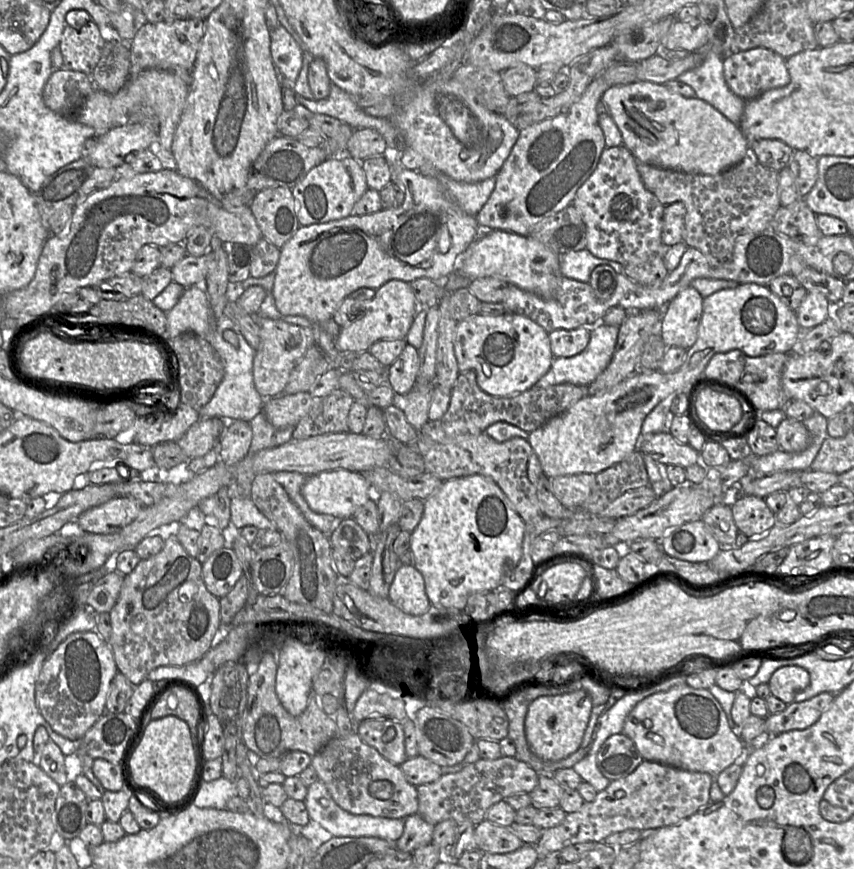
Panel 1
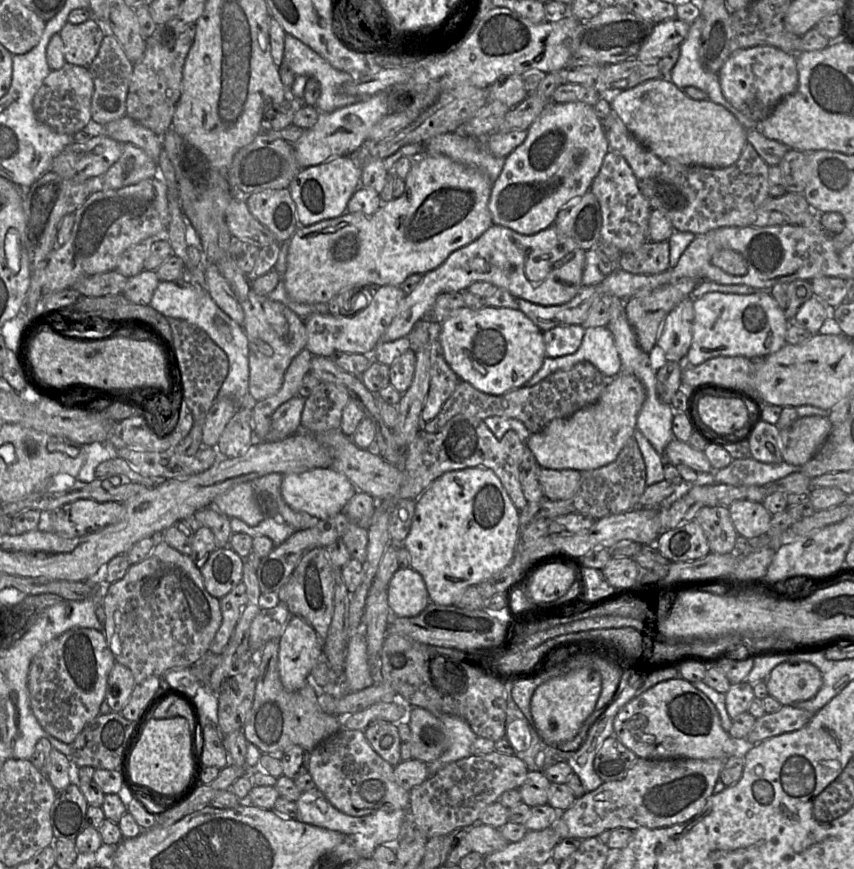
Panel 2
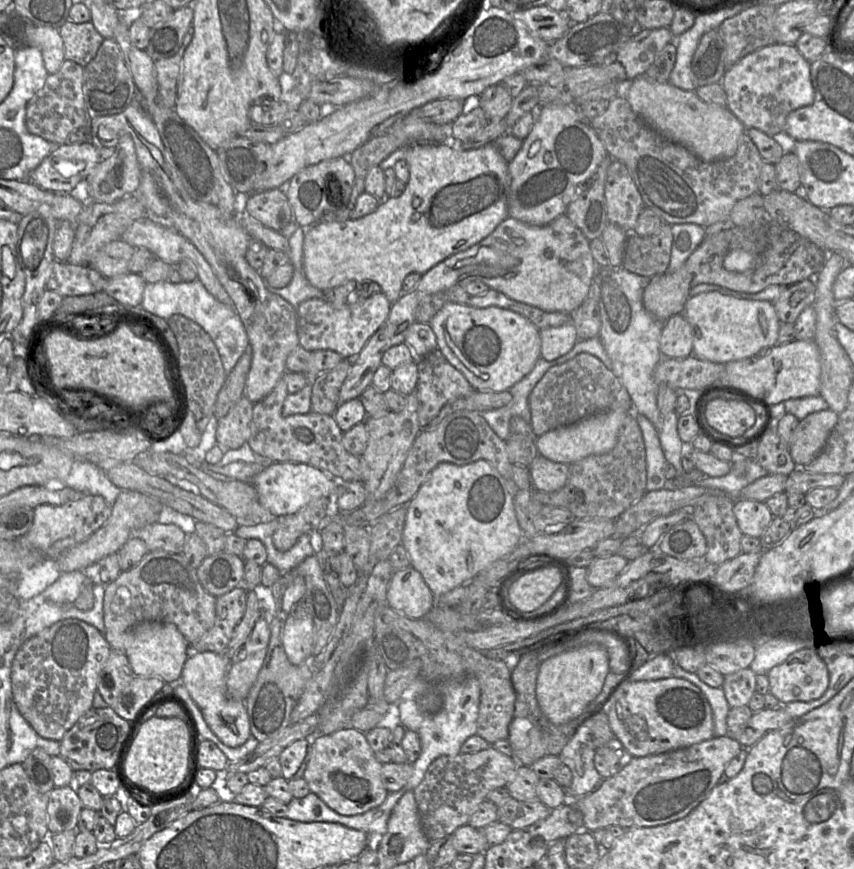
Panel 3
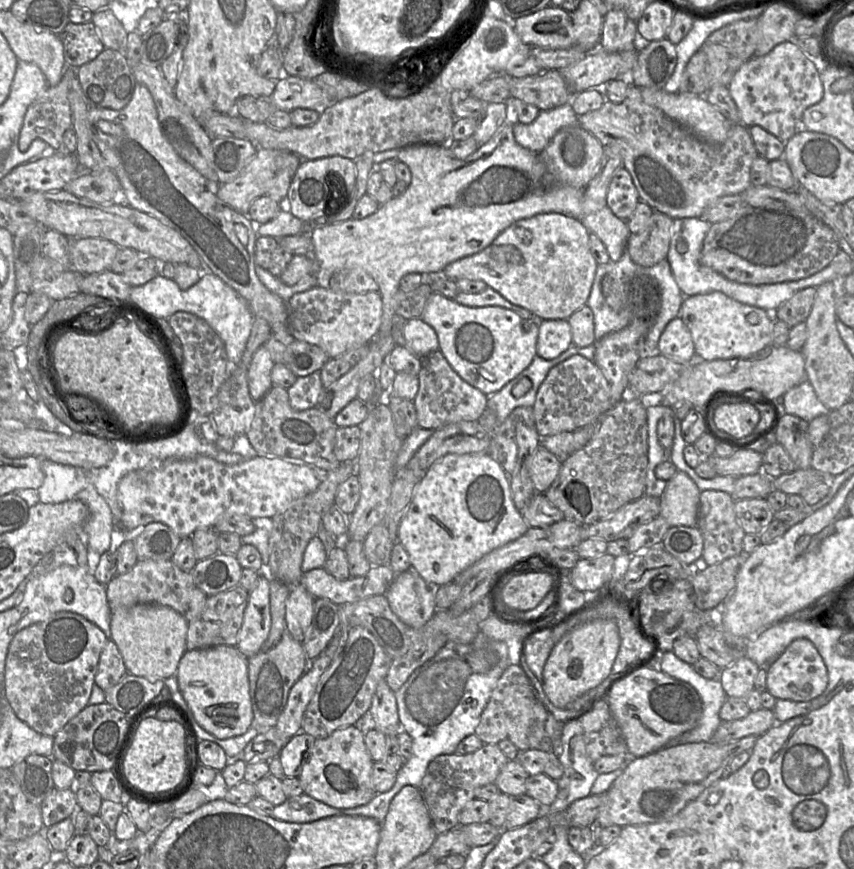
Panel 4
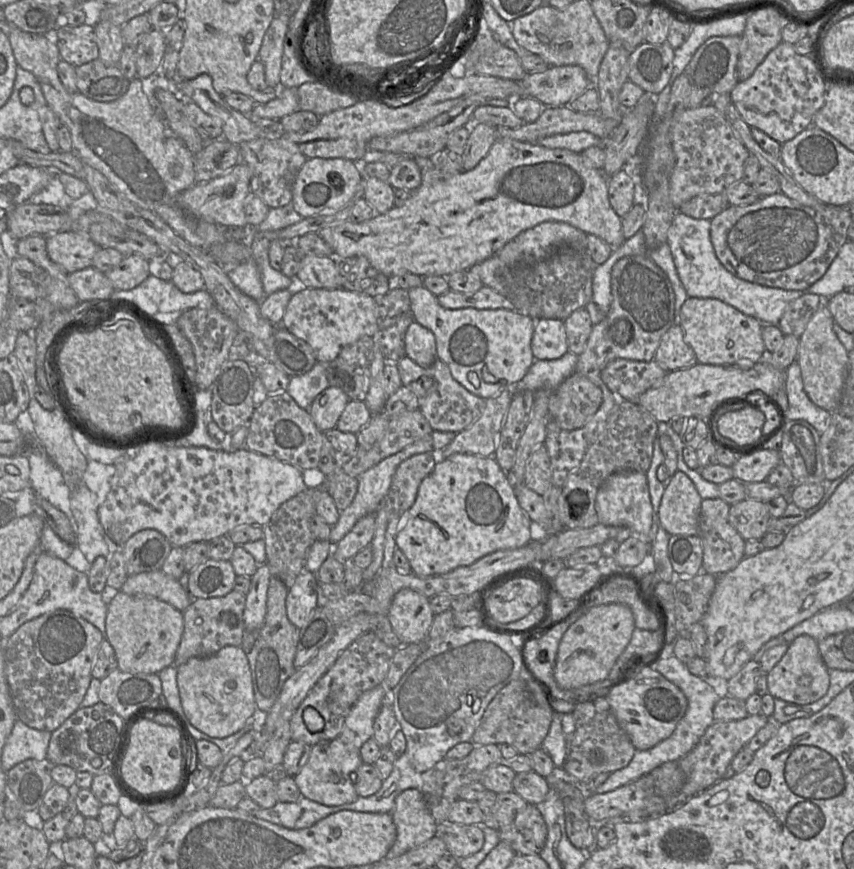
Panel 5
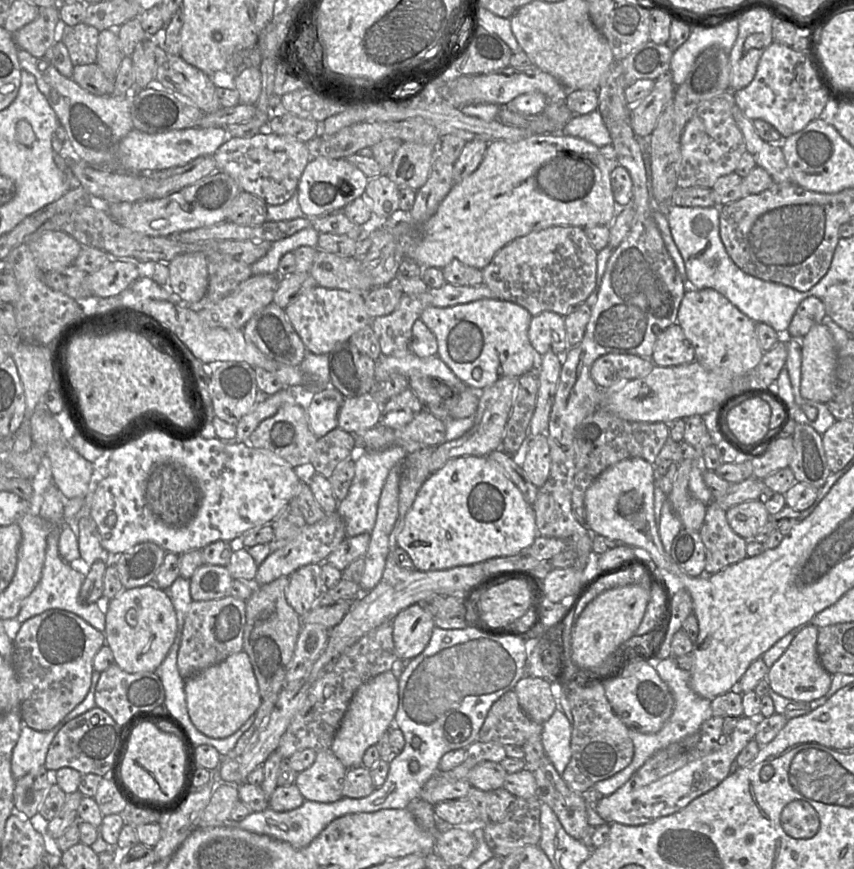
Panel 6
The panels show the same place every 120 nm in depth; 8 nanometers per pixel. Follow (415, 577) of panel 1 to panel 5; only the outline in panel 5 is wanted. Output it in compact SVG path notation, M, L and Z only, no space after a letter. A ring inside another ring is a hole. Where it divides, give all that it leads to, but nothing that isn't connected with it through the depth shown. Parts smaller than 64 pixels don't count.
M407 588L393 597L387 616L402 645L424 641L434 619L429 599Z

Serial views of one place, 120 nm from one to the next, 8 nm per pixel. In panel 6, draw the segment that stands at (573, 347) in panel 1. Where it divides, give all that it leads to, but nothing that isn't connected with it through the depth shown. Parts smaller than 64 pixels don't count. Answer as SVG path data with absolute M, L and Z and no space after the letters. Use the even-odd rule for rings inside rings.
M549 311L532 316L528 337L538 354L544 355L548 351L552 351L555 354L562 355L562 358L565 359L569 343L564 316Z

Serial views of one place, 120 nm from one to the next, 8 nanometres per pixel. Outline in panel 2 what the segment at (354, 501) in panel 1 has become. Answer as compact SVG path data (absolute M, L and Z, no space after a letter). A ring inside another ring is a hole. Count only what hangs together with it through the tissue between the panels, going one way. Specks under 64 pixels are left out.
M314 468L302 473L282 474L281 494L294 510L305 512L318 519L327 519L342 512L348 501L358 491L354 484L333 468Z

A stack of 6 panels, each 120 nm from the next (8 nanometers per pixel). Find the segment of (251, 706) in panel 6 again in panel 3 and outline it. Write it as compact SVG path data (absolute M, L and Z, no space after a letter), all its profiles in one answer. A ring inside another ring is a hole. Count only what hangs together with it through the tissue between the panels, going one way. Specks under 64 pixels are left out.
M192 652L186 659L181 681L199 707L211 731L228 747L239 747L251 736L246 701L233 699L227 692L226 675L231 661L225 653Z

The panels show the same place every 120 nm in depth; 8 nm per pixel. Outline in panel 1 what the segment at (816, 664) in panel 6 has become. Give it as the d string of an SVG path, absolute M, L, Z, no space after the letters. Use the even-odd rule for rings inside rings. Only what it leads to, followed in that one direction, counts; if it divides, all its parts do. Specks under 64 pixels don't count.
M783 666L771 676L768 685L773 696L785 704L794 702L797 694L803 692L810 683L807 670L799 666Z

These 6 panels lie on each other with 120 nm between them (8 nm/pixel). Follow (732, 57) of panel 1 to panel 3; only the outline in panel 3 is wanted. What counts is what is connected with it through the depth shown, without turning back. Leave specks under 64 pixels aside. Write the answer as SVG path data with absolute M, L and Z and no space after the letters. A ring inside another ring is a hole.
M775 43L762 47L743 57L728 68L721 81L727 96L727 108L746 128L756 128L768 136L784 132L786 118L790 112L811 105L815 98L811 82L810 65L793 44Z

